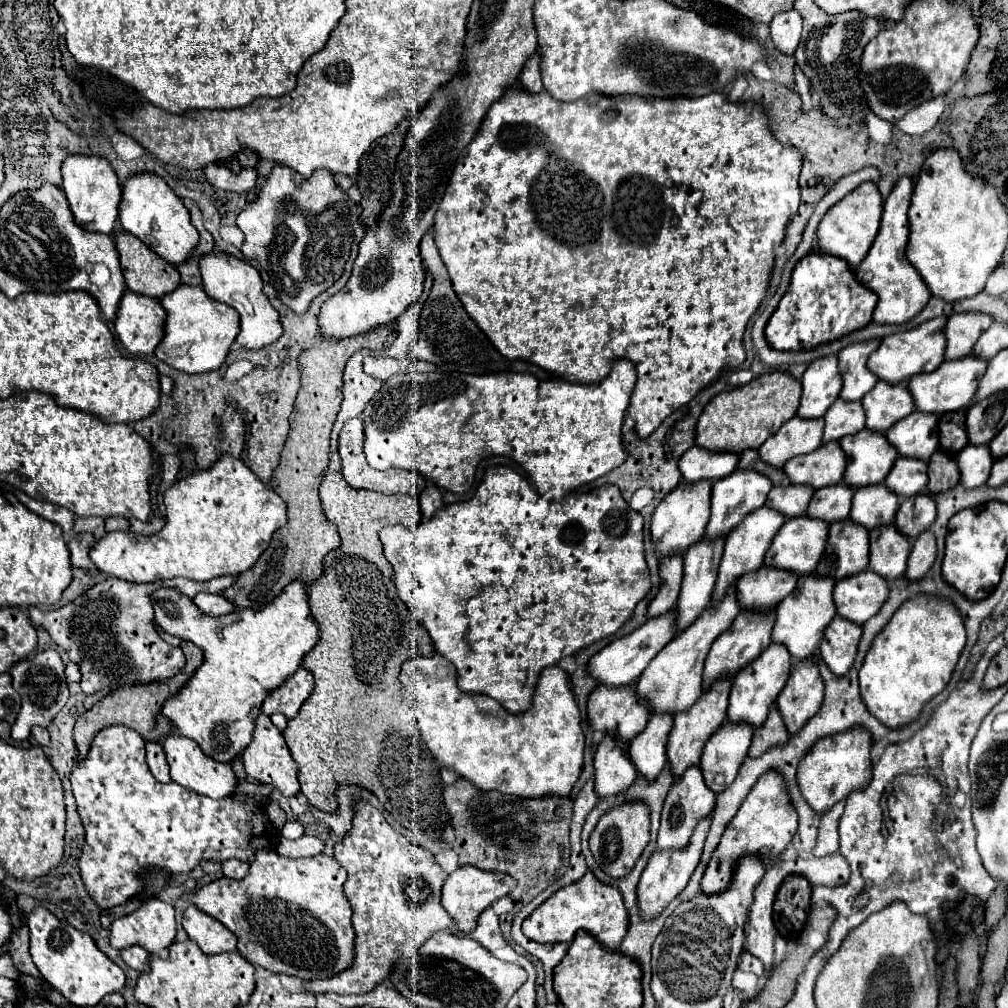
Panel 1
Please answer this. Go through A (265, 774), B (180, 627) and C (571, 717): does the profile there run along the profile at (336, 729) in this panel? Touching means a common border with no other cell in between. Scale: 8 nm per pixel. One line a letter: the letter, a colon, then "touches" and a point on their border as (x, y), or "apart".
A: touches (293, 759)
B: touches (315, 623)
C: touches (428, 749)

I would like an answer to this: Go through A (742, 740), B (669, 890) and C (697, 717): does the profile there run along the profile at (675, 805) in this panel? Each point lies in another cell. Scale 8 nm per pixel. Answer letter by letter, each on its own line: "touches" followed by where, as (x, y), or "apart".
A: touches (705, 780)
B: touches (689, 836)
C: touches (687, 768)

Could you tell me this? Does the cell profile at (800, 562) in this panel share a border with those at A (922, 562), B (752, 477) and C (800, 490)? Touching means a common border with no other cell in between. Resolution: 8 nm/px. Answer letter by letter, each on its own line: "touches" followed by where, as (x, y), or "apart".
A: apart
B: apart
C: touches (796, 515)

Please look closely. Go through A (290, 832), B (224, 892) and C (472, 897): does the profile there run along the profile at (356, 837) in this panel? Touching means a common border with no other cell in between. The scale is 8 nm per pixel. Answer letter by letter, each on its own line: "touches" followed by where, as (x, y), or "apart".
A: apart
B: touches (351, 921)
C: touches (444, 907)

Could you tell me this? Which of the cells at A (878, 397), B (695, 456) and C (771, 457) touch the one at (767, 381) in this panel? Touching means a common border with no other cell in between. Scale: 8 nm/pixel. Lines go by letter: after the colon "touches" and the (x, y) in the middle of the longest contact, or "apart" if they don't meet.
A: apart
B: touches (716, 450)
C: touches (777, 430)

